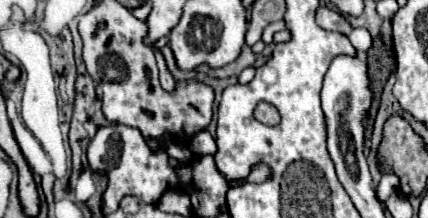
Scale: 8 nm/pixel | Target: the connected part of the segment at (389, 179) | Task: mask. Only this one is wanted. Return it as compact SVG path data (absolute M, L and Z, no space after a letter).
M394 172L384 174L382 180L380 180L380 184L376 186L376 196L378 196L378 200L386 200L392 192L396 192L398 184L400 184L400 178L398 178Z

